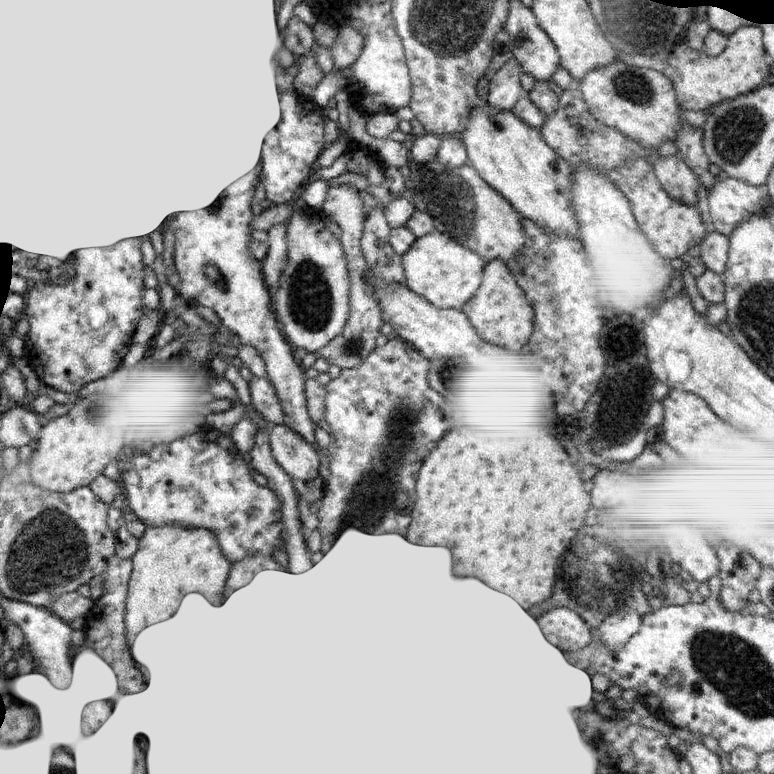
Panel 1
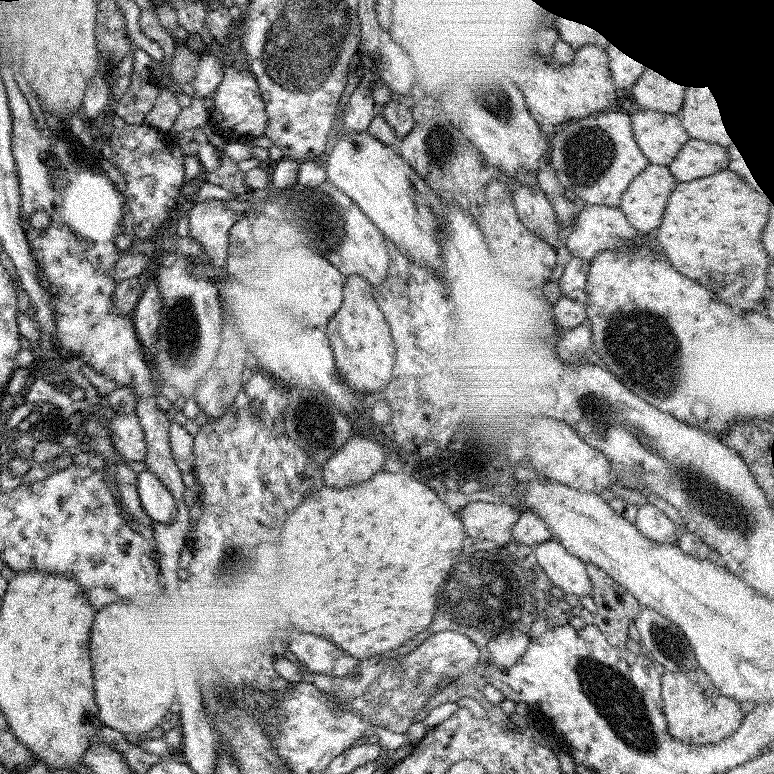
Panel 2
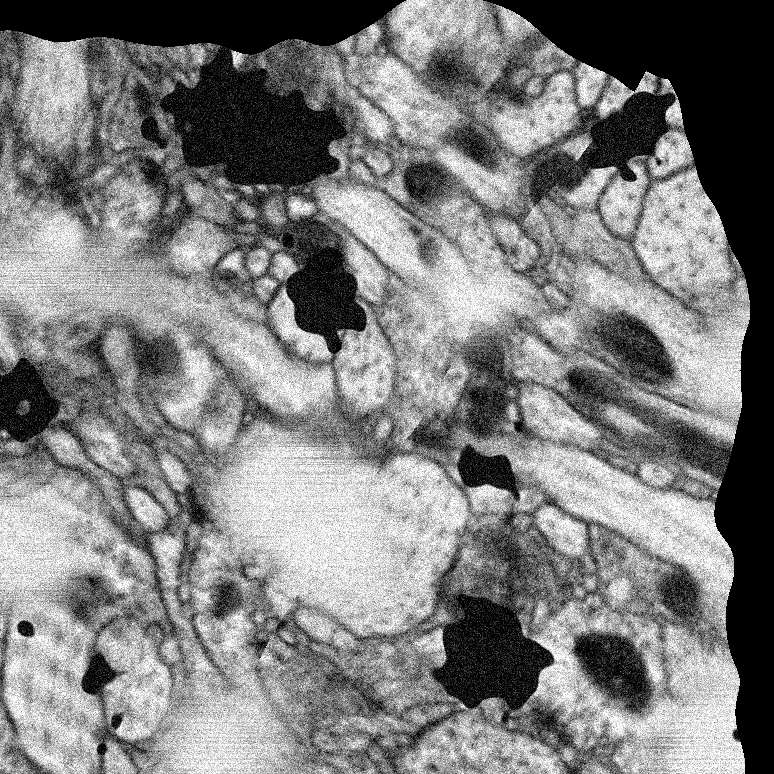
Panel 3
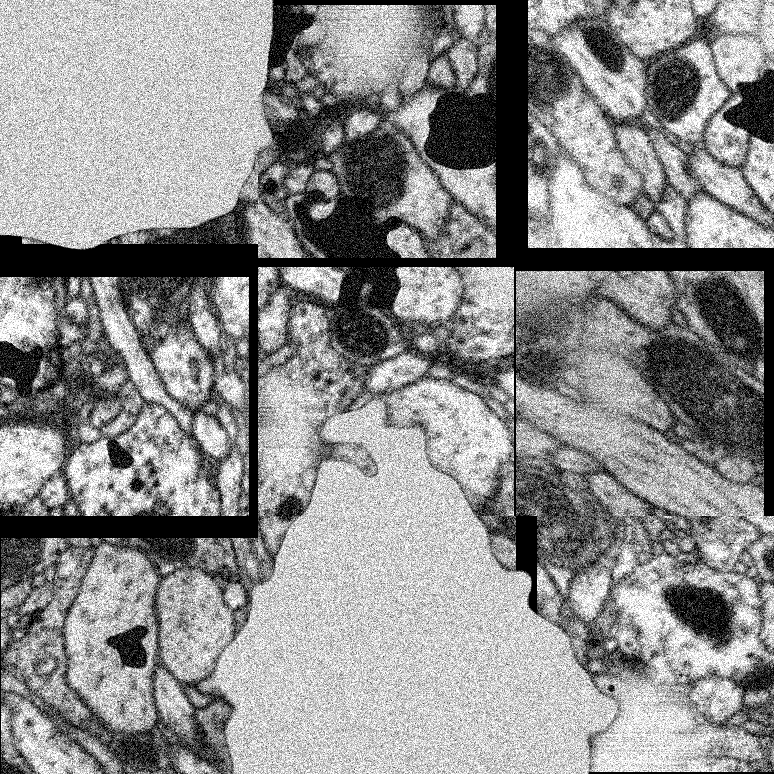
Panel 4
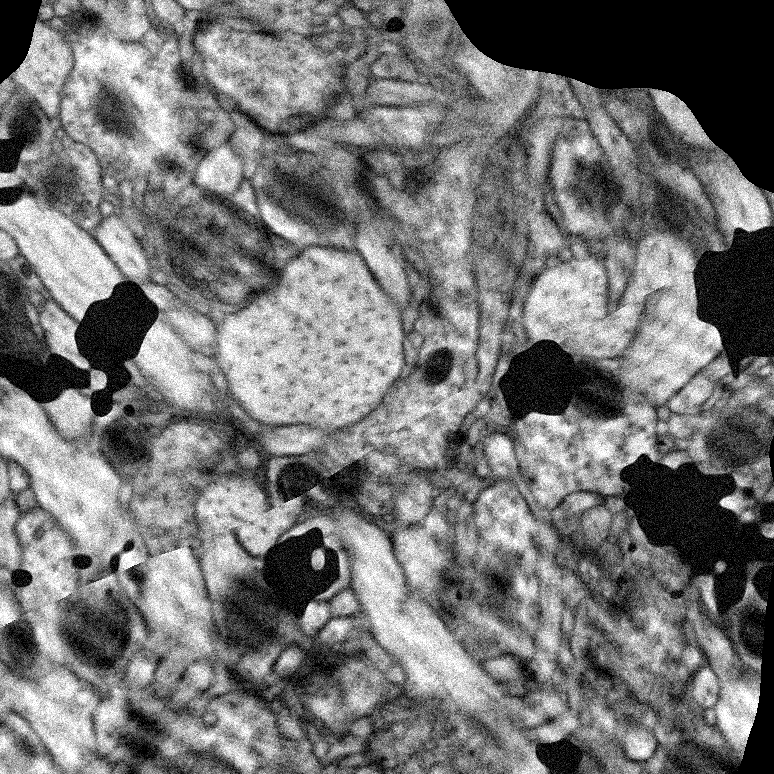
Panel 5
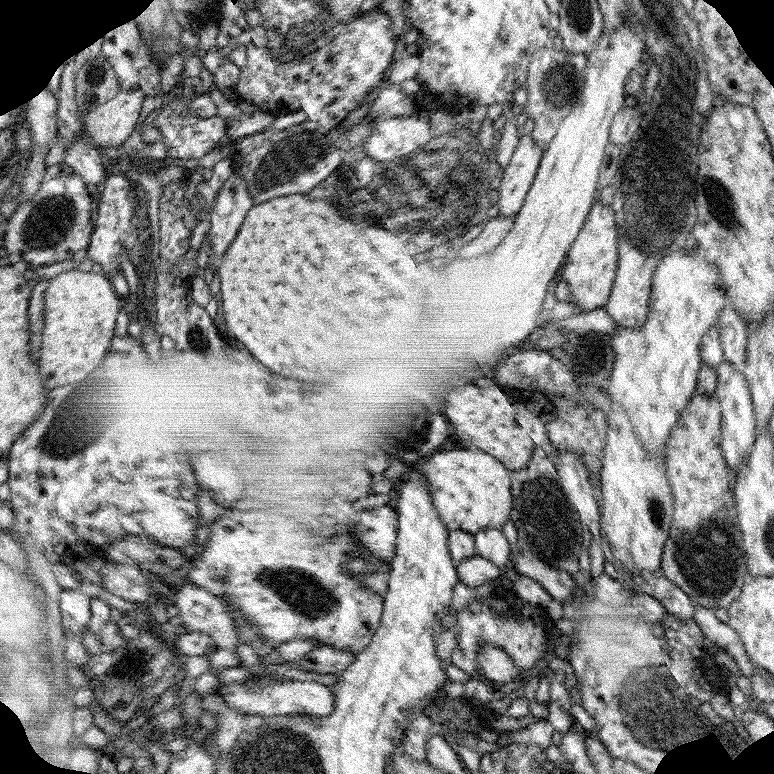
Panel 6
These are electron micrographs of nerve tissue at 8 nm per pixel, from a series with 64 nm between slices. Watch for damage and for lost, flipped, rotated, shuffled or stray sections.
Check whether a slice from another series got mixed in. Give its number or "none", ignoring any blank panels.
none

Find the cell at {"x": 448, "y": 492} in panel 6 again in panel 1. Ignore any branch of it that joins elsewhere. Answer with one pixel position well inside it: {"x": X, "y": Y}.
{"x": 442, "y": 271}

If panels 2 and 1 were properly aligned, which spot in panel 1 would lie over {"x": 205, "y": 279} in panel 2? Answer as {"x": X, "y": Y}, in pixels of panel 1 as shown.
{"x": 337, "y": 254}

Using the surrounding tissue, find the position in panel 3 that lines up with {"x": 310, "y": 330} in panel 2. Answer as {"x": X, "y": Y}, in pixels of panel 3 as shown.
{"x": 317, "y": 366}

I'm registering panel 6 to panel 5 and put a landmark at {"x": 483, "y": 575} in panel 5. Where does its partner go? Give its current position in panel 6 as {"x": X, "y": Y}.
{"x": 318, "y": 579}

